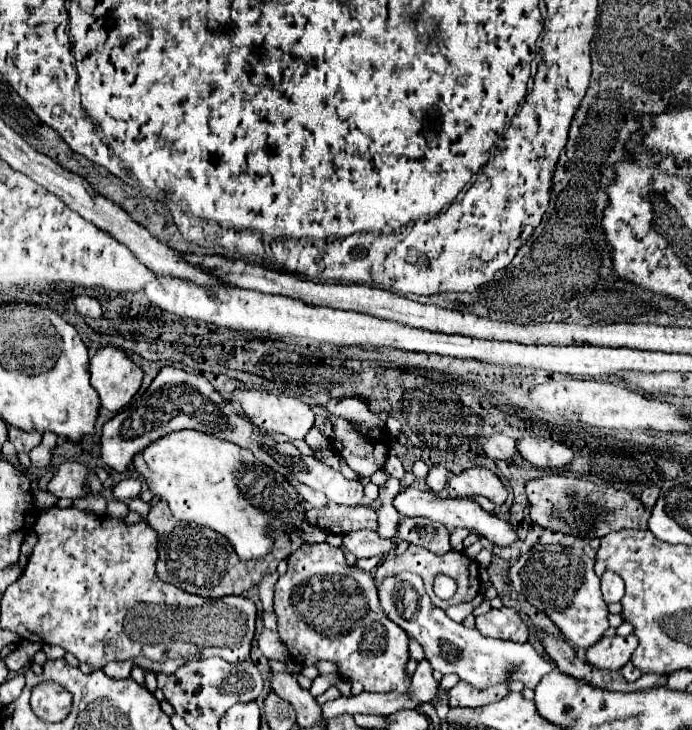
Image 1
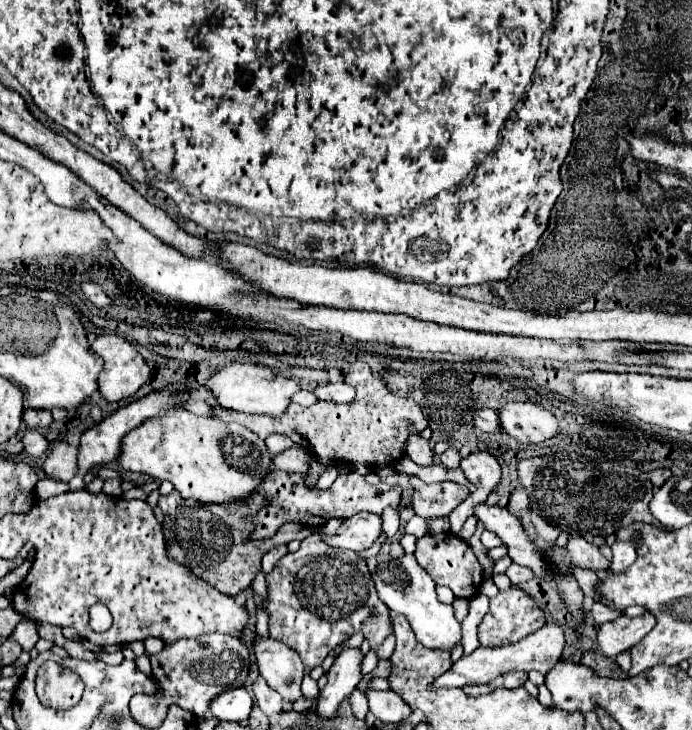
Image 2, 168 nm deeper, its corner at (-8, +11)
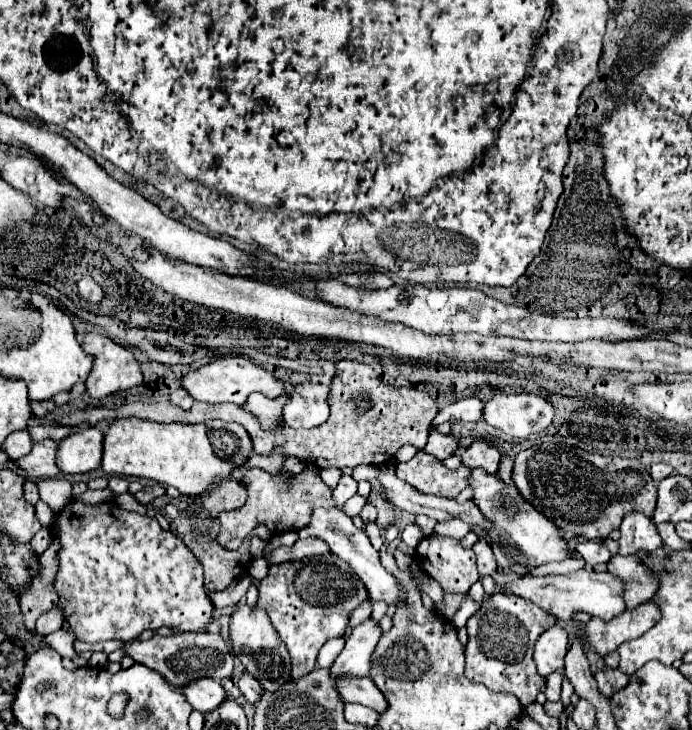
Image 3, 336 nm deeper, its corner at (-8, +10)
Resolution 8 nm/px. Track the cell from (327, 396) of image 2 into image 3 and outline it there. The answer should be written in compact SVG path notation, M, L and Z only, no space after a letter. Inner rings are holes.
M302 383L290 391L290 401L284 405L284 421L294 429L312 429L322 425L330 414L328 395L330 387L326 385L314 385L314 383Z

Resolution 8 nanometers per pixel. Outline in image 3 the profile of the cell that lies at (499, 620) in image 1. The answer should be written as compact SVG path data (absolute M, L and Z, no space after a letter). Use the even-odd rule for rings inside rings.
M506 593L486 597L478 613L472 615L466 623L468 645L465 647L465 676L474 683L486 685L493 692L516 695L522 705L536 701L536 695L544 691L546 679L536 673L532 651L538 635L550 629L554 623L556 623L554 615L546 613L538 605L532 605L532 601L524 601L522 597ZM494 655L508 655L508 663L504 659L496 659Z

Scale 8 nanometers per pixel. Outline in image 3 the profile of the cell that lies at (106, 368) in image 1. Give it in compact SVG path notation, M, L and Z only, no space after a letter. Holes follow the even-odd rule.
M88 333L82 341L82 349L90 355L94 355L94 367L86 379L86 389L90 393L92 399L104 399L112 393L118 391L126 391L130 387L136 387L142 383L142 371L140 371L140 363L134 359L132 351L114 343L112 339L100 335L100 333Z

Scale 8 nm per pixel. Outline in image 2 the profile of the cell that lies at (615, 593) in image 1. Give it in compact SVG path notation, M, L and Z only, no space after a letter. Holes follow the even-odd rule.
M616 540L616 542L612 544L612 554L614 554L614 558L612 558L610 568L612 568L614 572L620 572L620 570L628 568L628 566L636 560L636 548L634 548L632 542Z

